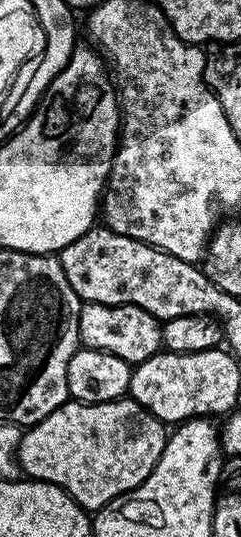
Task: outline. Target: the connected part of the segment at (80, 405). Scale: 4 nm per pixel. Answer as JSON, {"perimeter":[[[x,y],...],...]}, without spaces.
{"perimeter":[[[125,396],[114,402],[63,402],[50,416],[35,422],[21,433],[16,459],[29,479],[61,486],[85,511],[101,510],[107,502],[128,494],[150,476],[154,464],[168,443],[165,423],[159,422],[146,408]]]}

